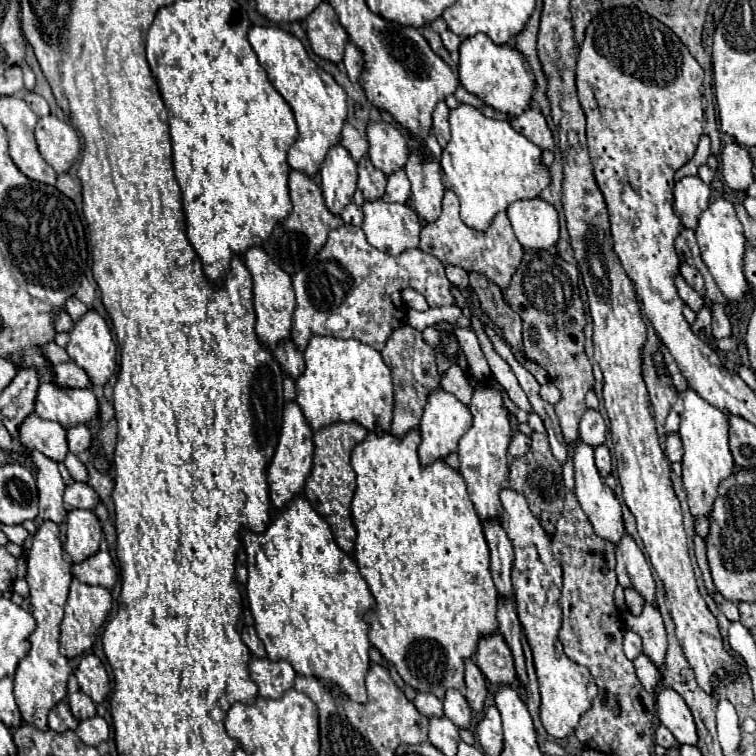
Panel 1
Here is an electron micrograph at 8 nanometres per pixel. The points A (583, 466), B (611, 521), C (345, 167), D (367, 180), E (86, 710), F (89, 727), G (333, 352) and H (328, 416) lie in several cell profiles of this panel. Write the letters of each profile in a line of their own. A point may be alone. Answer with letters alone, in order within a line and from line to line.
A B
C
D
E
F
G H

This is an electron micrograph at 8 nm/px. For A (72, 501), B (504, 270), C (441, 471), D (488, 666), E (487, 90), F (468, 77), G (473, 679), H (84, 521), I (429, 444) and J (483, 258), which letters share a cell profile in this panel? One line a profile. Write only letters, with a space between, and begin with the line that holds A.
A
B J
C
D
E F
G
H
I

